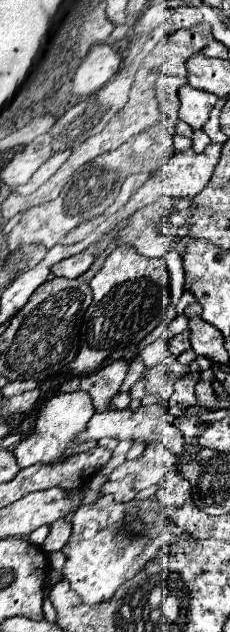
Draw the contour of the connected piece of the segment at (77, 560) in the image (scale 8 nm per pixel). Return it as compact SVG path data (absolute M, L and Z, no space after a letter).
M100 496L96 502L80 506L72 518L72 524L74 528L70 540L62 548L66 556L62 576L86 604L110 600L124 580L144 568L158 546L172 544L172 540L184 536L184 532L180 532L174 524L164 524L154 498L120 504L114 502L112 496Z

